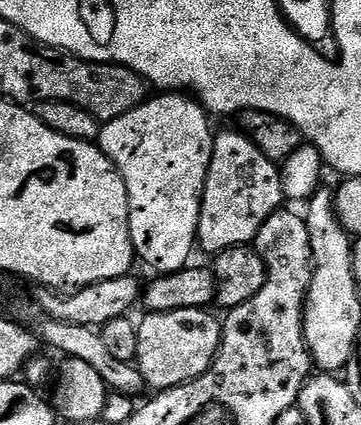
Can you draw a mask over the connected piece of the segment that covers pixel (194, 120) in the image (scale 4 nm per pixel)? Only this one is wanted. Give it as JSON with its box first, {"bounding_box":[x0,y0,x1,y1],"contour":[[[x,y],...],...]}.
{"bounding_box":[99,92,215,276],"contour":[[[165,92],[162,93],[159,97],[162,98],[153,98],[150,97],[142,106],[136,106],[134,110],[131,112],[127,112],[123,116],[119,116],[115,120],[111,120],[110,122],[104,123],[101,127],[101,137],[99,139],[99,145],[101,147],[102,152],[110,158],[115,164],[115,168],[119,171],[119,173],[123,176],[123,184],[127,184],[127,196],[129,197],[129,231],[131,232],[131,244],[133,245],[134,255],[138,259],[141,258],[146,262],[147,265],[150,266],[154,271],[152,272],[154,275],[160,276],[163,274],[174,274],[175,272],[179,272],[180,270],[186,269],[190,265],[189,257],[192,256],[193,250],[195,254],[195,247],[197,246],[197,229],[199,228],[199,212],[201,211],[201,197],[203,196],[203,188],[205,187],[205,181],[207,180],[207,168],[211,168],[211,152],[213,151],[213,139],[215,137],[215,130],[212,130],[209,127],[209,121],[211,121],[210,115],[207,113],[204,106],[201,105],[200,102],[197,101],[196,98],[192,96],[186,96],[181,92]]]}

